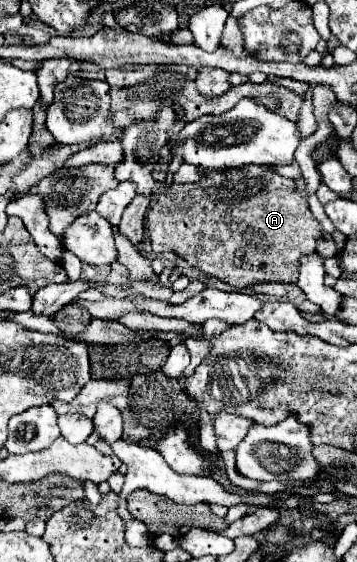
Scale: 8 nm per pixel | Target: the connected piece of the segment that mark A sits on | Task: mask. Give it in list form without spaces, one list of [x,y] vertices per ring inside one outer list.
[[[247,165],[233,171],[199,169],[203,179],[189,185],[171,183],[157,191],[147,211],[147,235],[153,251],[173,251],[183,257],[201,277],[217,277],[235,289],[255,283],[297,283],[297,265],[303,253],[315,253],[321,225],[307,205],[307,197],[295,191],[295,181],[277,175],[269,167]]]

